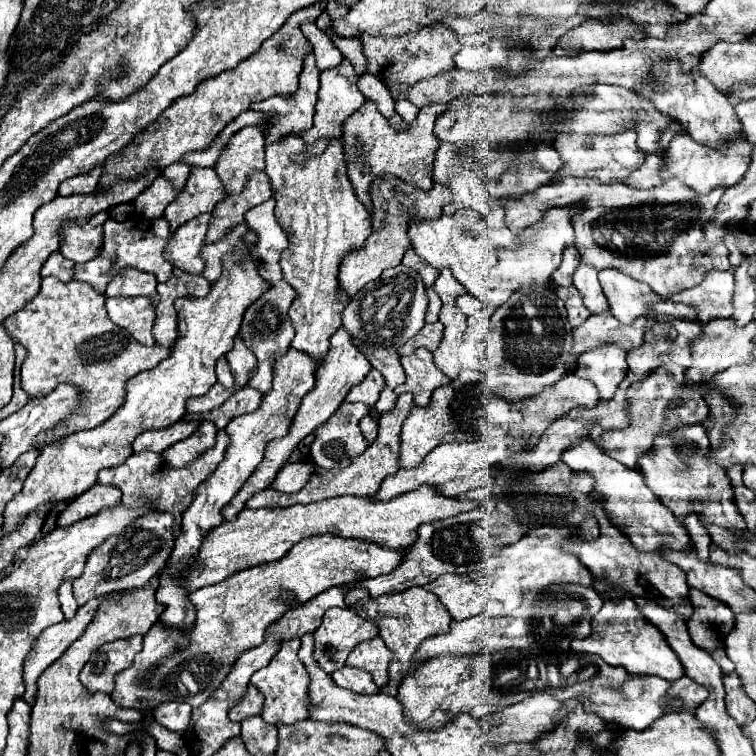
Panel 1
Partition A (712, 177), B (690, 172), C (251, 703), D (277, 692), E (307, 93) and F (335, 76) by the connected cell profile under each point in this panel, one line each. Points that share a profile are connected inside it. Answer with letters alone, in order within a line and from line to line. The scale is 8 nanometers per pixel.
A B
C
D
E
F

